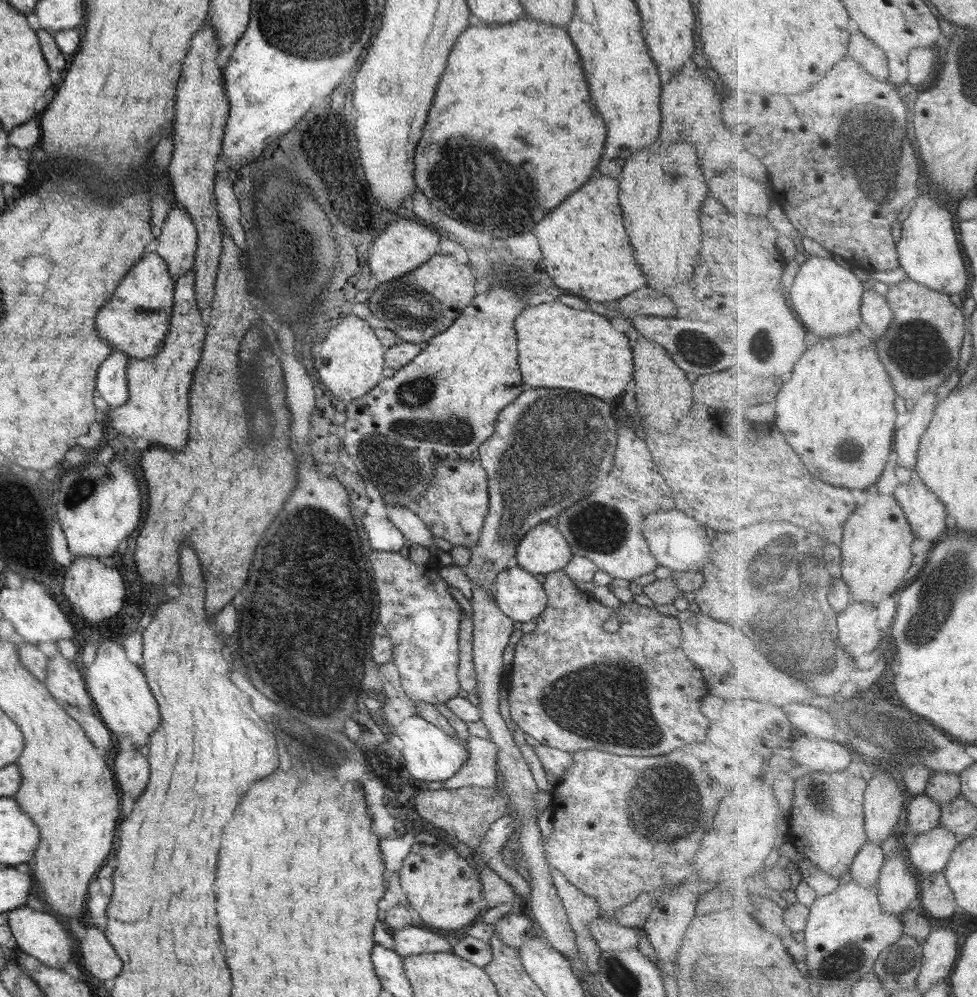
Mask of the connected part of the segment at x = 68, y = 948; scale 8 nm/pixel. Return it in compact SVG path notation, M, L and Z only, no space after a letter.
M28 905L14 908L14 910L6 912L5 915L11 933L17 942L17 947L26 954L30 954L35 960L50 966L50 968L56 968L56 970L63 970L64 965L73 961L72 948L74 948L75 936L70 932L67 924L62 924L56 915L34 910Z

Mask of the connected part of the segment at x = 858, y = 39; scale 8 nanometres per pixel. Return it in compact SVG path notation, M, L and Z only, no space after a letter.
M855 27L849 56L858 59L874 77L891 80L890 57L884 48L870 39L860 27Z

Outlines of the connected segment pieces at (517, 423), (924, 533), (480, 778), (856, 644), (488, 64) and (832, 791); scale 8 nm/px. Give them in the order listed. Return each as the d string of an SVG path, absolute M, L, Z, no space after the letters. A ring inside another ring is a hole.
M526 387L520 396L503 408L498 413L496 419L494 434L486 439L478 448L477 457L481 460L480 464L486 469L488 476L488 492L489 492L489 509L486 515L480 539L476 541L476 545L470 548L470 562L463 569L469 580L480 586L482 590L486 590L490 596L494 596L494 578L498 576L498 572L508 568L508 560L515 556L516 546L520 544L523 536L530 532L531 528L538 526L540 523L548 521L552 516L558 516L565 508L572 506L586 495L594 492L594 490L602 483L603 478L612 468L612 459L614 459L614 446L616 446L616 420L612 418L612 410L610 404L606 404L604 400L598 400L597 396L582 394L582 392L570 392L570 390L562 390L562 388L528 388Z
M915 470L907 486L898 486L894 495L906 509L918 538L928 538L930 542L940 542L948 530L948 507L938 497L938 493L926 484Z
M470 734L468 741L468 759L464 766L452 778L442 782L443 788L457 789L466 786L492 788L500 783L497 771L497 747L483 738Z
M854 602L842 618L840 625L840 643L854 652L854 656L876 650L884 640L884 632L878 626L878 607L870 603Z
M523 14L523 15L522 15L522 16L521 16L521 17L520 17L520 18L519 18L519 19L518 19L518 20L517 20L517 21L516 21L516 22L513 22L513 23L506 23L506 24L503 24L503 25L489 25L489 24L486 24L486 23L482 23L482 22L476 22L476 21L475 21L475 22L473 22L473 23L472 23L472 24L471 24L471 25L470 25L470 26L469 26L469 27L468 27L468 28L467 28L467 29L466 29L466 30L464 30L464 32L462 32L462 34L461 34L461 35L460 35L460 36L459 36L459 37L458 37L458 40L457 40L457 41L456 41L456 42L455 42L455 44L454 44L454 46L453 46L453 48L452 48L452 51L450 51L450 54L448 54L448 62L446 62L446 72L444 72L444 74L442 74L442 78L440 78L440 80L439 80L439 82L438 82L438 86L436 86L436 92L435 92L435 94L434 94L434 98L433 98L433 100L432 100L432 104L431 104L431 107L430 107L430 110L429 110L429 111L428 111L428 120L426 120L426 126L424 126L424 134L422 134L422 138L420 138L420 142L418 142L418 146L417 146L417 147L416 147L416 150L415 150L415 155L414 155L414 164L416 164L416 170L414 170L414 178L416 178L416 182L418 182L418 184L417 184L417 188L418 188L418 189L419 189L419 190L420 190L420 191L421 191L421 192L424 192L424 195L425 195L425 196L426 196L426 197L427 197L427 198L428 198L428 199L429 199L429 201L430 201L430 202L432 202L432 203L433 203L433 204L434 204L434 205L436 205L436 207L438 207L438 208L440 208L440 210L442 210L442 212L444 212L444 214L448 214L448 216L452 216L452 218L456 218L456 220L462 220L462 223L464 223L464 224L466 224L466 225L467 225L467 226L468 226L468 227L471 227L471 228L474 228L474 231L476 231L476 230L488 230L488 232L492 232L492 226L494 226L494 228L496 228L496 226L498 226L498 228L500 228L500 230L502 230L502 226L504 226L504 230L510 230L510 234L509 234L509 235L510 235L510 236L514 236L514 235L522 235L522 234L524 234L524 233L528 233L528 232L530 232L530 231L532 231L532 228L534 228L534 224L536 224L536 222L538 222L538 220L542 220L542 218L544 218L544 216L546 216L546 214L548 214L548 212L550 212L550 210L552 210L552 208L554 208L554 206L558 206L558 204L560 204L560 202L562 202L562 200L564 200L564 198L566 198L566 194L570 194L570 192L574 192L574 190L578 190L578 188L580 188L580 186L582 186L582 184L586 184L586 182L588 182L588 180L590 180L590 176L592 176L592 172L594 172L594 168L596 168L596 164L598 164L598 160L600 160L600 156L602 156L602 152L604 152L604 150L602 150L602 148L604 148L604 142L605 142L605 140L606 140L606 123L604 123L604 121L603 121L603 120L602 120L602 115L600 115L600 112L598 112L598 110L596 110L596 108L594 108L594 104L590 104L590 90L588 90L588 84L586 84L586 78L584 78L584 72L582 72L582 64L580 64L580 56L578 56L578 51L577 51L577 50L576 50L576 48L574 48L574 44L572 44L572 40L570 40L570 36L568 36L568 32L566 32L566 30L564 30L564 28L558 28L558 26L550 26L550 24L546 24L546 23L542 23L542 22L540 22L540 21L538 21L538 20L536 20L536 19L534 19L534 17L532 17L532 16L530 16L530 15L526 15L526 14ZM494 134L502 134L502 136L508 136L508 138L510 138L510 136L520 136L520 138L522 138L522 140L526 140L526 142L528 142L528 144L530 144L530 146L532 146L532 148L538 148L538 150L516 150L516 152L514 152L514 160L520 160L520 162L518 162L518 164L502 164L502 162L492 162L492 160L494 160L494 156L492 156L492 150L496 150L496 148L492 148L492 142L494 142ZM464 140L466 140L466 142L472 142L472 144L474 144L474 146L482 146L482 148L484 148L484 152L464 152L464 154L460 154L460 152L456 152L456 148L454 148L454 146L456 146L456 144L458 144L458 142L464 142Z
M848 769L833 773L812 772L806 778L796 779L791 818L791 836L796 850L806 859L812 859L820 869L834 875L834 877L842 878L845 872L851 872L851 867L858 854L869 843L866 814L866 791L868 790L869 781L862 775L852 774Z

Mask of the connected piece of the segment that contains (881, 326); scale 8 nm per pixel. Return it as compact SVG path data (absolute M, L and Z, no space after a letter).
M875 289L866 291L862 312L865 324L872 328L878 338L888 335L890 326L896 320L896 312L892 310L888 297L876 292Z

